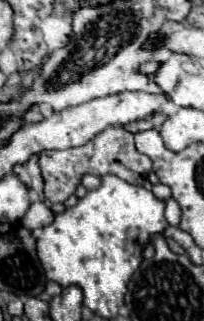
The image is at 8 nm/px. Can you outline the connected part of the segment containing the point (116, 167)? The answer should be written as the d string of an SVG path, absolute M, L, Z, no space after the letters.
M109 126L101 134L97 134L93 140L89 140L85 146L41 152L39 166L45 180L45 198L49 202L65 202L75 192L75 188L79 186L85 174L95 174L95 176L113 174L129 184L143 186L151 172L151 158L137 152L131 132L127 132L123 126Z

